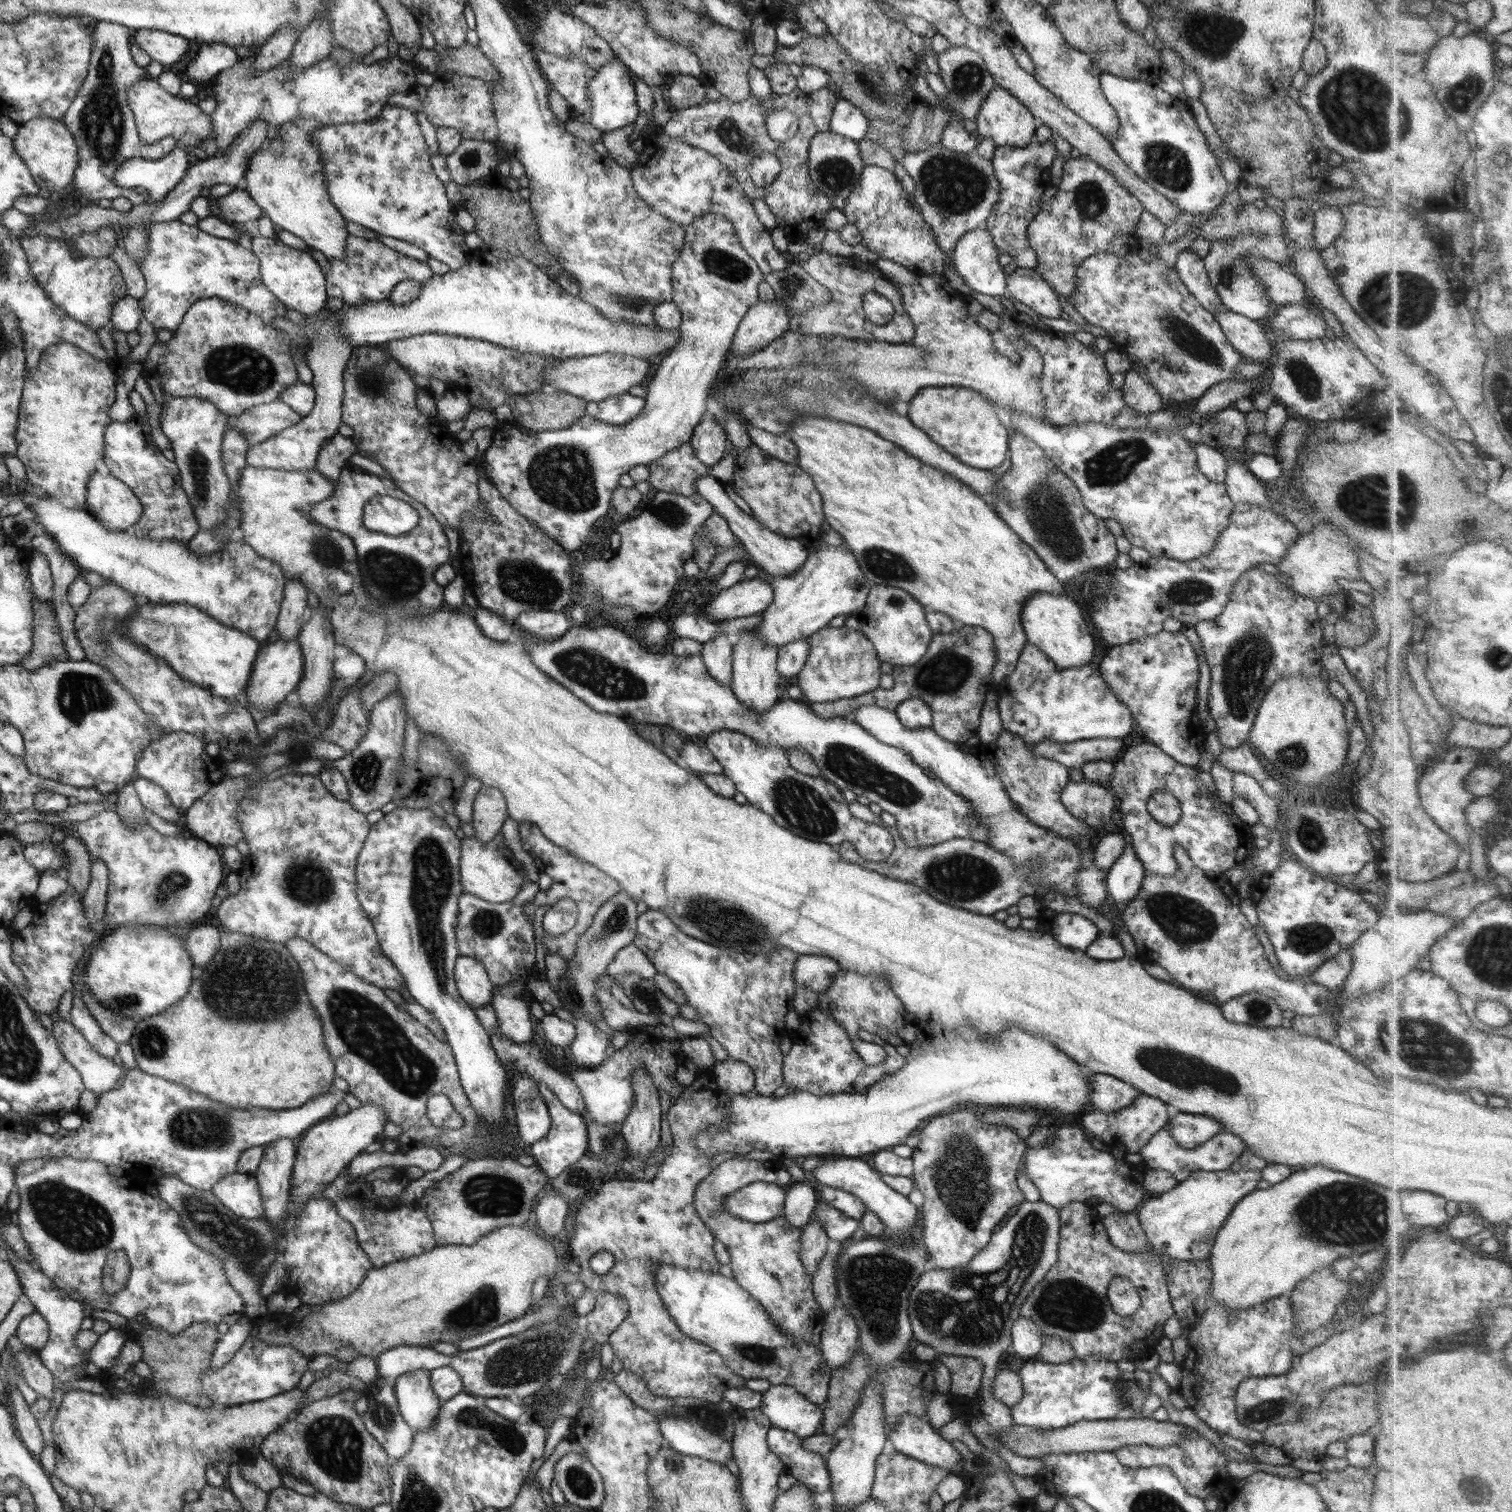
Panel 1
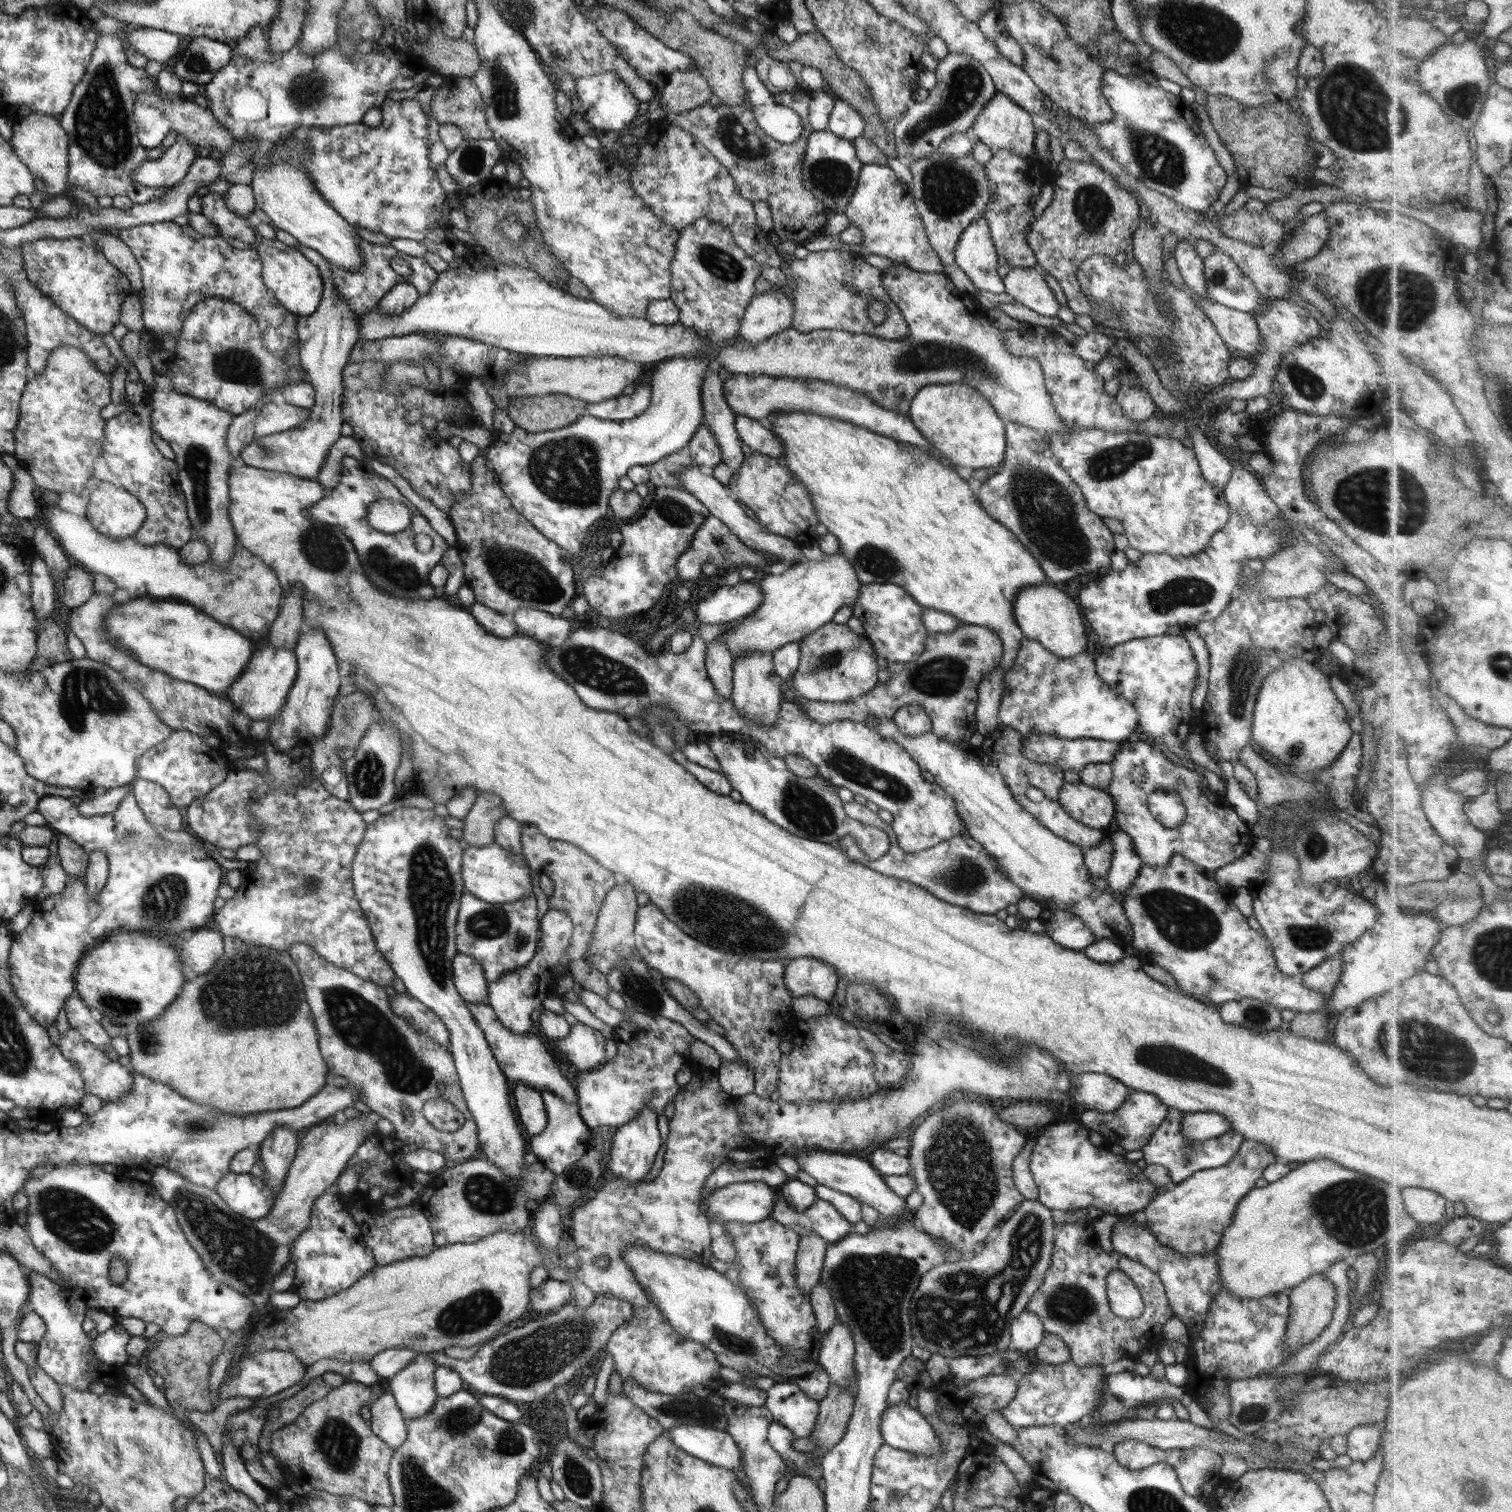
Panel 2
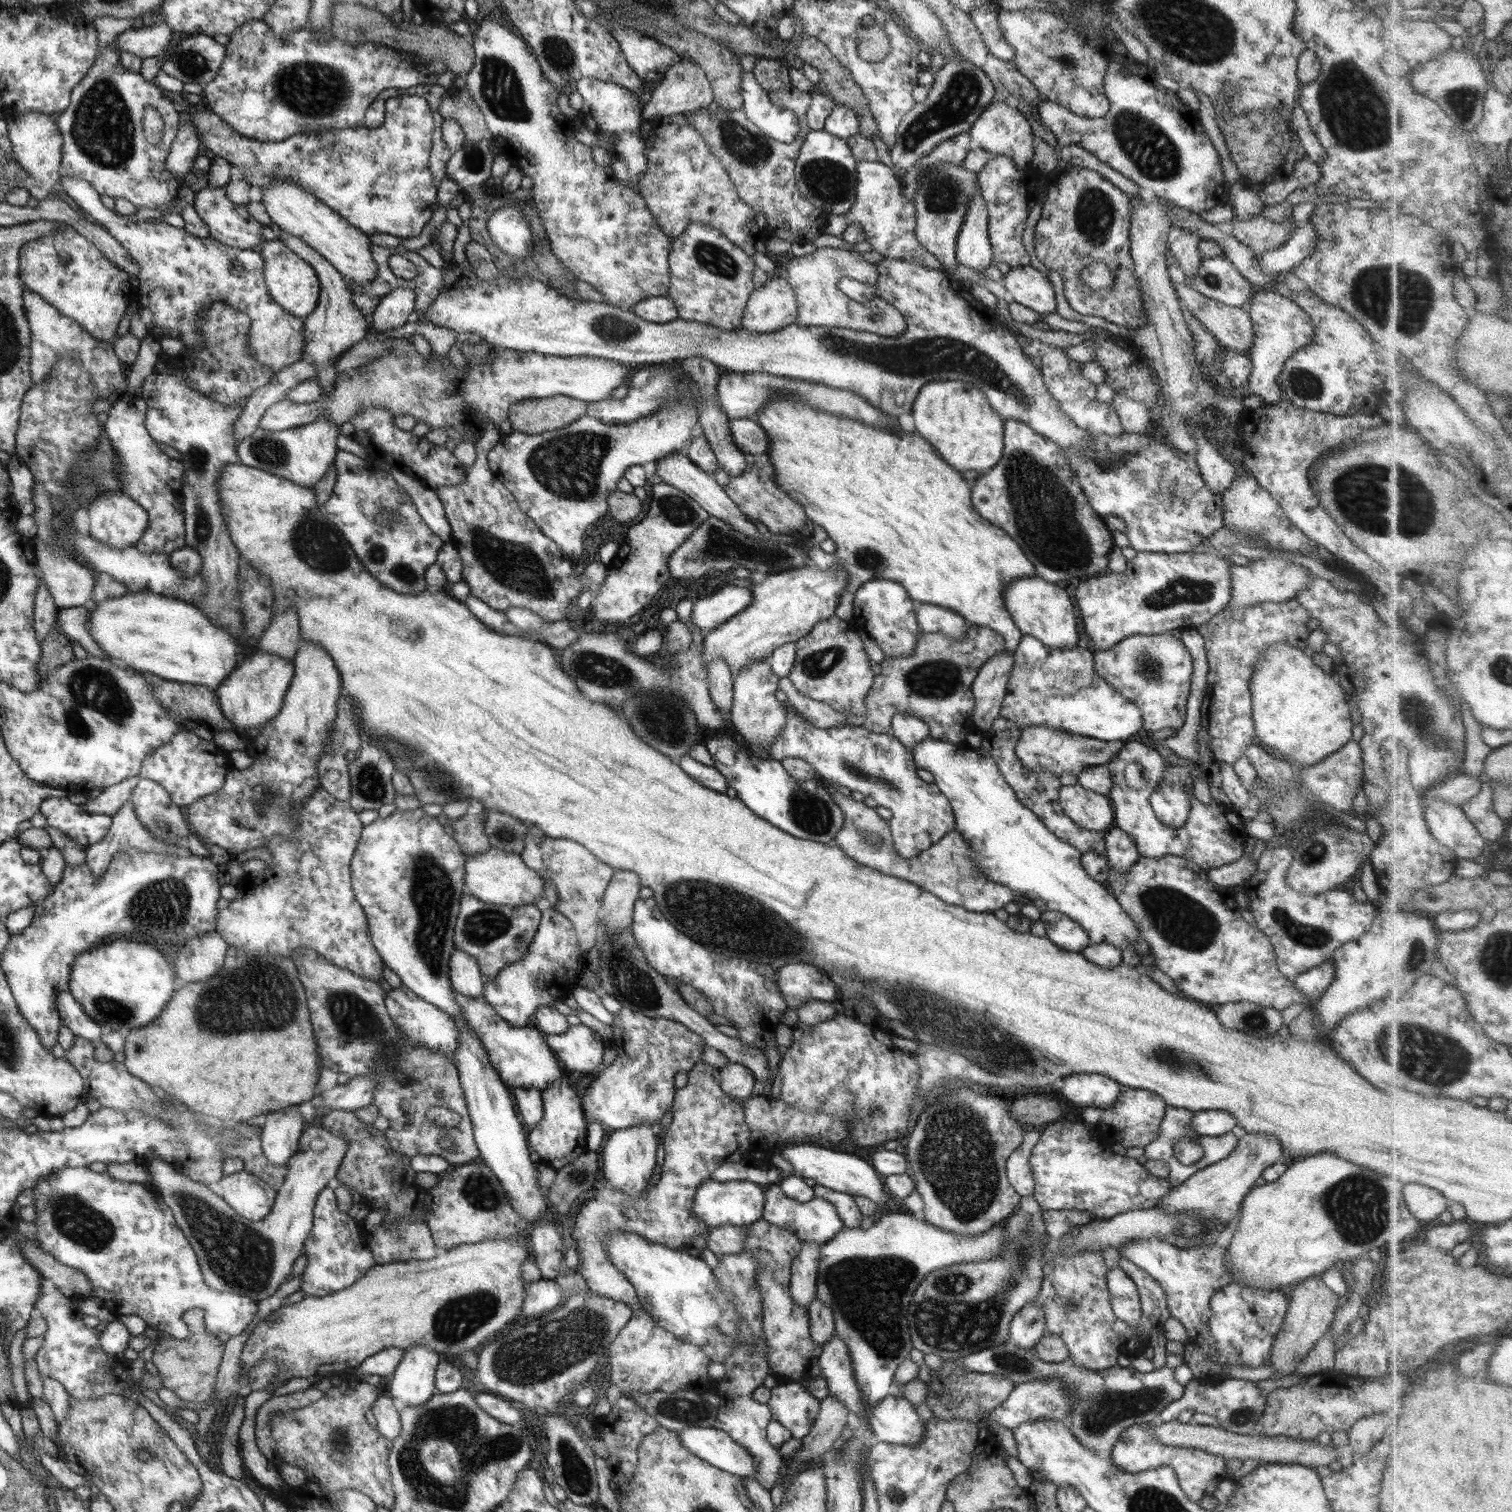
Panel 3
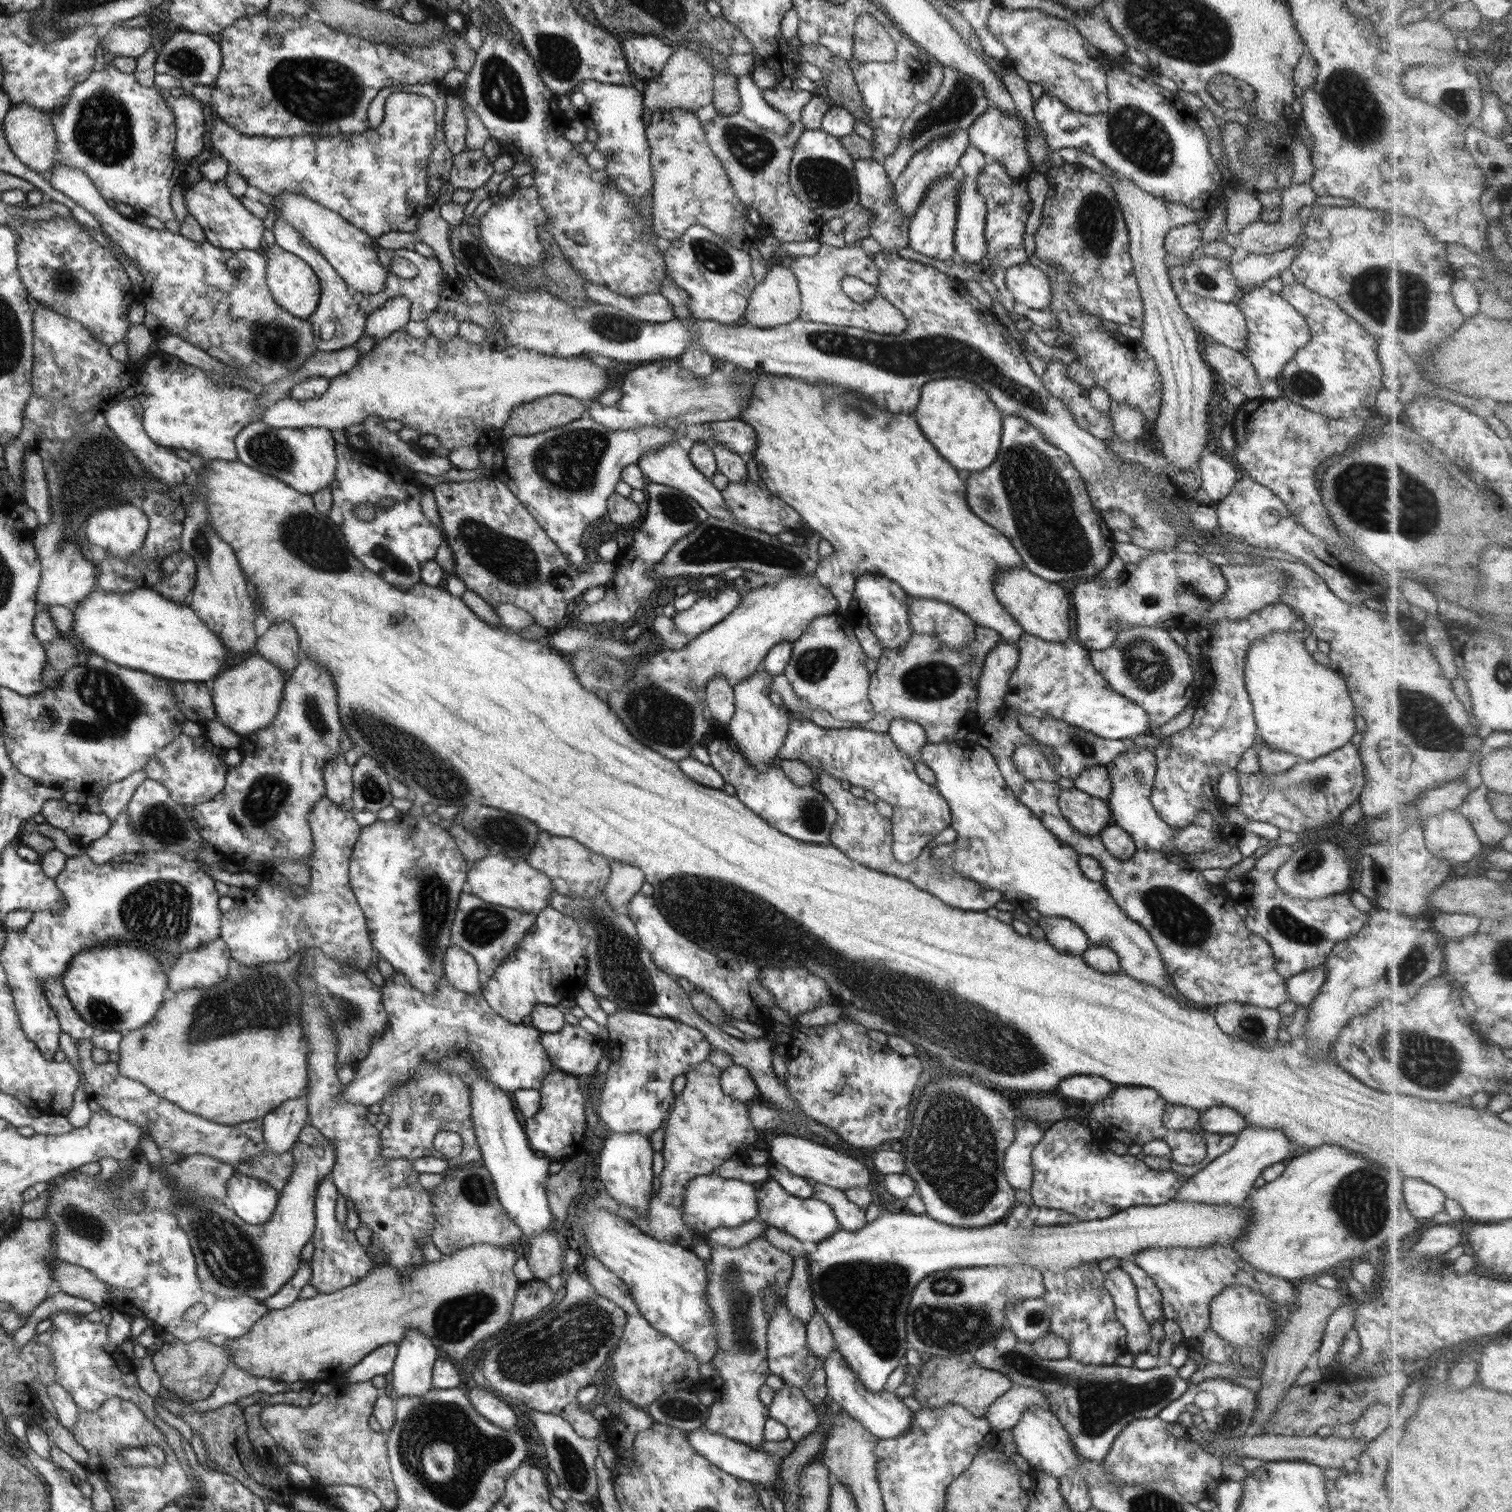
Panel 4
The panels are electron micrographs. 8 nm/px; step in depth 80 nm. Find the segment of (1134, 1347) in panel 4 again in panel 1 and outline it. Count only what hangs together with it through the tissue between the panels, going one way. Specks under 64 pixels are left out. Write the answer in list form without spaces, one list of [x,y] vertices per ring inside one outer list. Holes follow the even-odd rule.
[[[1114,1277],[1109,1282],[1107,1297],[1113,1311],[1120,1316],[1132,1316],[1141,1307],[1140,1295],[1127,1278]]]

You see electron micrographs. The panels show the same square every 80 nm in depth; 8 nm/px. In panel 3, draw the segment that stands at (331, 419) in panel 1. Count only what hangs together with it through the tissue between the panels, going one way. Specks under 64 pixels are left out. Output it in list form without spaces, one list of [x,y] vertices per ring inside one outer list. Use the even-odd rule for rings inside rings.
[[[282,229],[279,239],[284,241],[290,249],[293,249],[298,256],[301,256],[302,260],[309,261],[320,278],[320,302],[317,303],[316,310],[304,319],[305,341],[307,343],[305,344],[303,359],[310,361],[317,368],[315,376],[312,379],[316,379],[323,386],[321,398],[327,399],[329,392],[336,388],[336,380],[338,380],[338,376],[341,374],[337,372],[335,362],[350,347],[353,347],[356,343],[360,343],[362,339],[367,338],[371,334],[370,319],[353,301],[353,295],[350,292],[345,277],[313,245],[306,244],[306,241],[303,241],[301,237],[294,236]],[[321,416],[313,424],[285,432],[270,432],[259,427],[242,442],[236,442],[237,456],[246,466],[277,474],[278,477],[284,477],[296,485],[312,489],[325,479],[330,472],[330,466],[336,463],[338,437],[336,428],[338,425],[334,425],[330,417],[326,416]]]

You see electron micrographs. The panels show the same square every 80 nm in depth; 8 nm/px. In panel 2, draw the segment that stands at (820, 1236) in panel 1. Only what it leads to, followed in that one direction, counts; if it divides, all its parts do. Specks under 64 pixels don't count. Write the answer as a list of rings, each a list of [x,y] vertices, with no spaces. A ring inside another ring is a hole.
[[[813,1232],[801,1237],[795,1260],[795,1275],[803,1294],[810,1294],[820,1281],[827,1248],[828,1244]]]

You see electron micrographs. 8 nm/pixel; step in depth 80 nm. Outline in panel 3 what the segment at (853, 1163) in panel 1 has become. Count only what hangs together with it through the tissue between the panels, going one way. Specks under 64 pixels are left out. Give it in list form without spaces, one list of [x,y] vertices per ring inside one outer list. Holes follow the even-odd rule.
[[[810,1143],[785,1144],[782,1147],[781,1155],[792,1164],[795,1176],[814,1179],[816,1185],[820,1184],[836,1192],[845,1192],[852,1196],[865,1196],[880,1207],[884,1205],[892,1207],[892,1203],[888,1202],[888,1193],[884,1191],[880,1181],[880,1174],[874,1171],[873,1166],[867,1161],[857,1155]]]

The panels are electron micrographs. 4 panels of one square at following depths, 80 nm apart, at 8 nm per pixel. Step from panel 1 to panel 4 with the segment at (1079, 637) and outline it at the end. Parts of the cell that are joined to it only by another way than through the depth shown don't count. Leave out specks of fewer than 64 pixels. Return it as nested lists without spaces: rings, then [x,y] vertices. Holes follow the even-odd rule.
[[[1026,567],[998,571],[993,580],[993,589],[998,602],[1035,637],[1058,642],[1070,639],[1070,600],[1062,586],[1036,576]]]

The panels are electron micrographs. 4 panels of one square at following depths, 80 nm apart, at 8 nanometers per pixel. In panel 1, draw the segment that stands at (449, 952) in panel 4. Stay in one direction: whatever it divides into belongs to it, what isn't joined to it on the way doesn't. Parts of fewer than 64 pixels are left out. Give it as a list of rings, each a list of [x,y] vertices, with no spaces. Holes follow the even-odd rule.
[[[461,956],[454,970],[456,985],[461,996],[474,1008],[488,1004],[488,998],[496,994],[496,985],[490,979],[488,970],[473,957]]]

